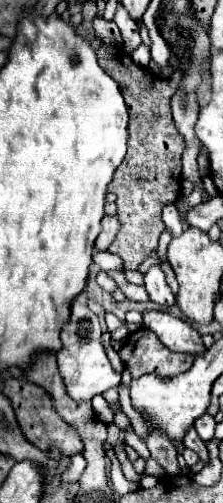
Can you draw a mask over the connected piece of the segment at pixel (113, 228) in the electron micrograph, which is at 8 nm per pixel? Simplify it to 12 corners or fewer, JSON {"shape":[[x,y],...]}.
{"shape":[[105,215],[103,231],[95,241],[97,251],[107,251],[121,225],[115,215]]}

